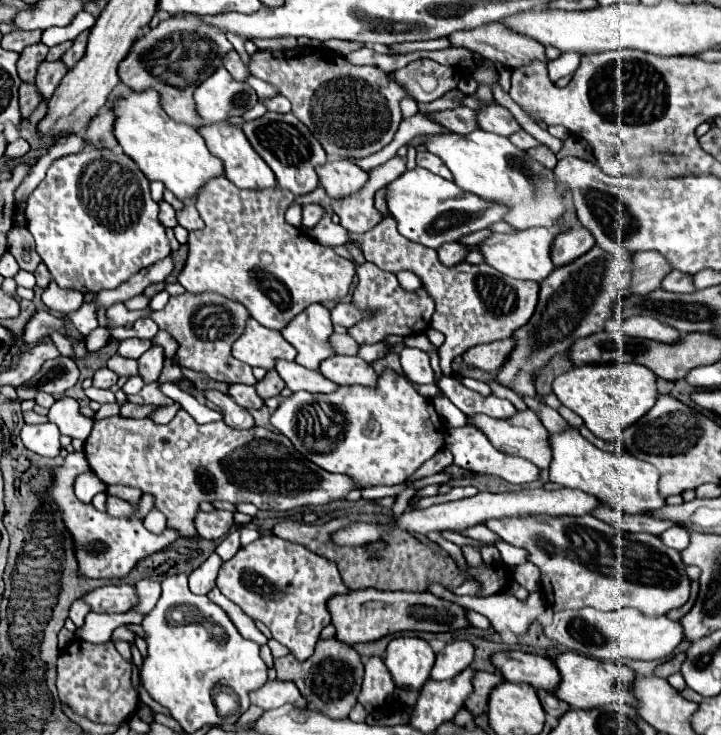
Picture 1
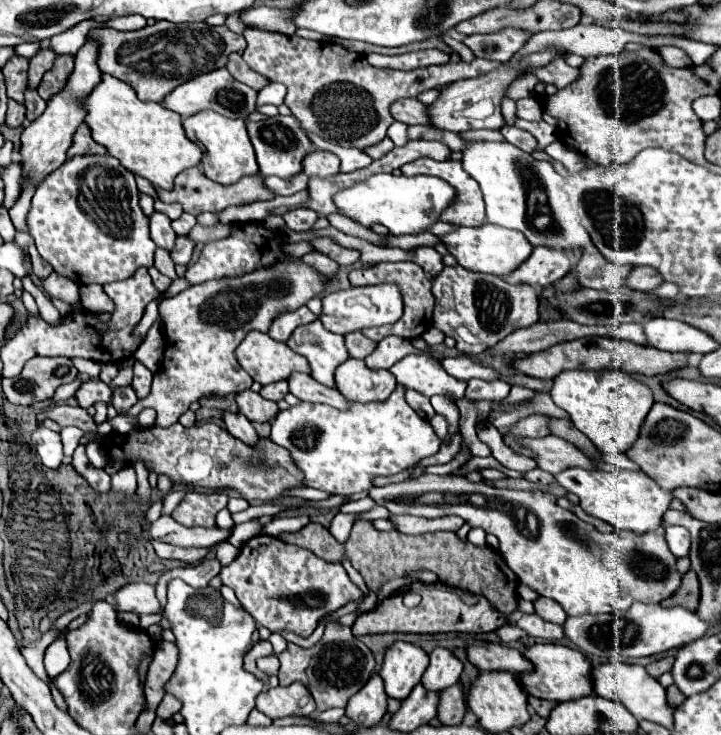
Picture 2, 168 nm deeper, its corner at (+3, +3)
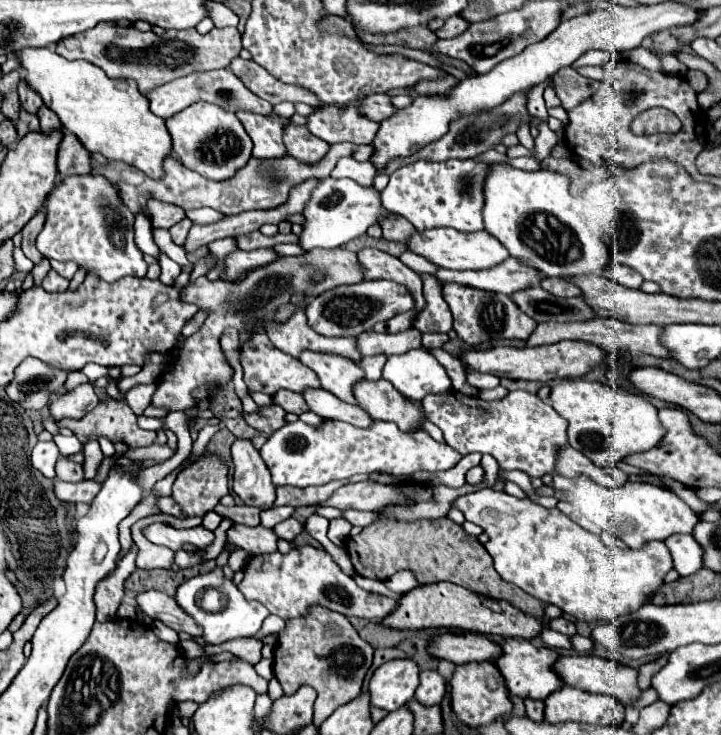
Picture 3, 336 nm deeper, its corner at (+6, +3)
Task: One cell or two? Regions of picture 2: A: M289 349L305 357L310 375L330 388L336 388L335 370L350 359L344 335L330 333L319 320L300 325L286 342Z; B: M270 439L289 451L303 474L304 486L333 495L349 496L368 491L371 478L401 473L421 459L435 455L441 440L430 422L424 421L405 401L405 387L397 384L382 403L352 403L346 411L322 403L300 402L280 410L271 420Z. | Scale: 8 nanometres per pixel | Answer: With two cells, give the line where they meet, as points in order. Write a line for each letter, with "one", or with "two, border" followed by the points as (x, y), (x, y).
A: one
B: one

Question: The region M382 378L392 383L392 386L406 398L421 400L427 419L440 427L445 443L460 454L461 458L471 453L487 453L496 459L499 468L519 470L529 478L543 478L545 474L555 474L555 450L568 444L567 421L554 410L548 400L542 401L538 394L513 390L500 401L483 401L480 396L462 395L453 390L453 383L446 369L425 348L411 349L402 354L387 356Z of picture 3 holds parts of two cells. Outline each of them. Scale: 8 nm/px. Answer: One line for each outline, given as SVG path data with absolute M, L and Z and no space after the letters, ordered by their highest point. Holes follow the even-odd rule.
M425 348L411 349L402 354L387 356L382 378L392 383L401 395L414 400L424 399L426 395L453 390L453 383L446 369Z
M450 390L439 394L426 395L421 399L427 419L440 427L445 443L448 444L461 458L471 453L489 454L496 459L499 468L505 470L519 470L529 478L538 478L545 474L555 474L555 450L568 444L567 421L563 419L548 400L542 401L538 394L523 390L513 390L500 401L483 401L480 396L470 397Z

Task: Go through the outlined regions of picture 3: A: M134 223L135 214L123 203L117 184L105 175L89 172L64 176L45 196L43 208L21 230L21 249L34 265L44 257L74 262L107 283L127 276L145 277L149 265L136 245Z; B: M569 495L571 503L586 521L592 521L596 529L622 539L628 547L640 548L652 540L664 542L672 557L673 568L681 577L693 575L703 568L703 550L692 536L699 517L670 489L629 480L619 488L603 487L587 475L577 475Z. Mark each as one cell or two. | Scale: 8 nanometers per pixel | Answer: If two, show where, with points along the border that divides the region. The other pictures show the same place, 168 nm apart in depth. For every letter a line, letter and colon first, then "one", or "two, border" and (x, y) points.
A: two, border (43, 208), (43, 224), (35, 236), (34, 245), (44, 256)
B: two, border (691, 534), (675, 532), (668, 535), (662, 541)

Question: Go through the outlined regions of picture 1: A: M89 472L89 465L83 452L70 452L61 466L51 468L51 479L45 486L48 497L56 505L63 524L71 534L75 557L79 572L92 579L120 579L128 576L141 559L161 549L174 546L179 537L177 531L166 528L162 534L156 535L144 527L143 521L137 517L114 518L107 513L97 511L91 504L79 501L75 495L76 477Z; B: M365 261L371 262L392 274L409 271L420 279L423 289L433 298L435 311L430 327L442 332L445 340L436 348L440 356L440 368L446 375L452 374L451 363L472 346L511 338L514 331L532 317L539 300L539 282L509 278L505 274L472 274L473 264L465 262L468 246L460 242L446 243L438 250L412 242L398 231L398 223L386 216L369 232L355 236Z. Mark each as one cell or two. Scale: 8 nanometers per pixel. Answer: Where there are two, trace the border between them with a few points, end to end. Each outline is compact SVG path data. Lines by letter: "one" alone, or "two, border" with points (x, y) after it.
A: one
B: two, border (437, 250), (439, 259), (446, 265), (453, 265), (463, 261)

